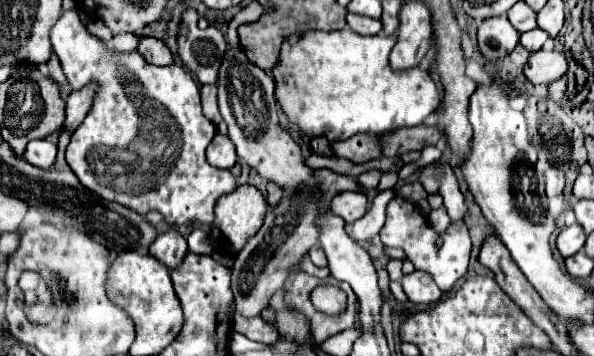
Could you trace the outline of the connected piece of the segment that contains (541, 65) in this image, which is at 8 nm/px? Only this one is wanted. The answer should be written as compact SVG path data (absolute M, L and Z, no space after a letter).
M538 50L530 54L524 66L524 76L532 84L550 84L562 78L566 70L568 70L568 64L566 64L564 54L554 52L554 50Z

